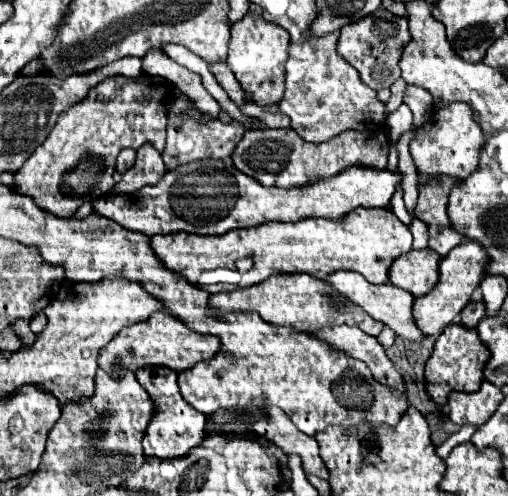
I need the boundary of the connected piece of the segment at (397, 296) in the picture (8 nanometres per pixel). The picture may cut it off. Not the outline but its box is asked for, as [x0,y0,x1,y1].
[328,272,426,342]

